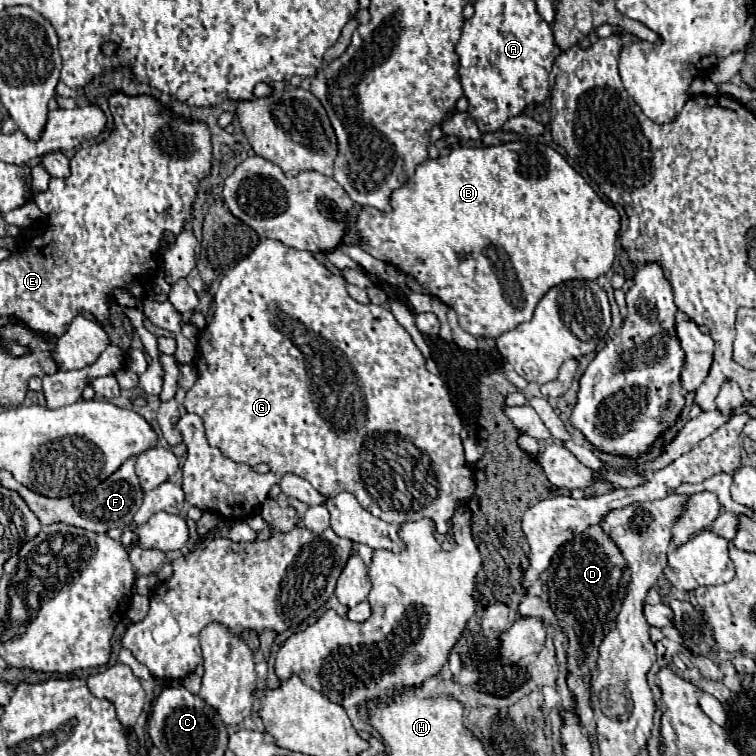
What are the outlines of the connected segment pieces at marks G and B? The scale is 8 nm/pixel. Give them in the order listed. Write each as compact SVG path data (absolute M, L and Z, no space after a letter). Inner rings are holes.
M262 240L250 256L246 256L222 276L220 286L214 294L214 306L214 318L200 332L196 344L200 354L194 362L198 378L184 398L186 412L194 412L202 418L210 446L220 448L222 454L234 462L242 462L248 466L268 464L270 472L274 472L278 478L282 478L284 474L296 474L308 480L326 498L332 498L340 492L350 492L356 496L364 510L382 518L384 522L406 524L428 518L430 522L434 522L438 534L448 532L456 506L460 502L470 504L476 498L476 478L464 460L460 440L462 420L456 406L452 404L448 386L444 384L444 380L426 370L426 360L422 352L416 348L410 334L404 330L404 326L398 324L390 310L376 304L358 304L348 296L344 276L336 276L326 270L326 266L322 266L312 256L312 252L300 252L276 240Z
M506 142L506 144L498 144L498 146L486 146L486 148L464 148L464 146L454 148L446 156L418 164L410 182L406 182L404 186L400 186L398 190L392 192L390 204L394 208L390 214L374 210L374 208L364 208L360 212L360 216L356 218L356 230L362 240L360 242L362 250L370 252L374 258L380 258L384 262L392 262L398 270L402 270L406 274L412 274L424 286L424 290L428 290L428 294L436 296L446 306L454 308L458 314L460 326L478 340L482 340L486 336L498 338L500 334L516 328L518 324L528 322L534 314L536 304L552 286L556 286L564 280L574 280L574 278L596 280L598 276L606 274L614 262L614 250L616 250L614 244L616 244L616 236L620 230L620 216L618 216L616 208L606 204L590 188L590 184L566 162L566 158L562 154L558 154L554 148L538 144L538 142ZM492 266L500 266L500 280L498 280L496 272L492 270Z

